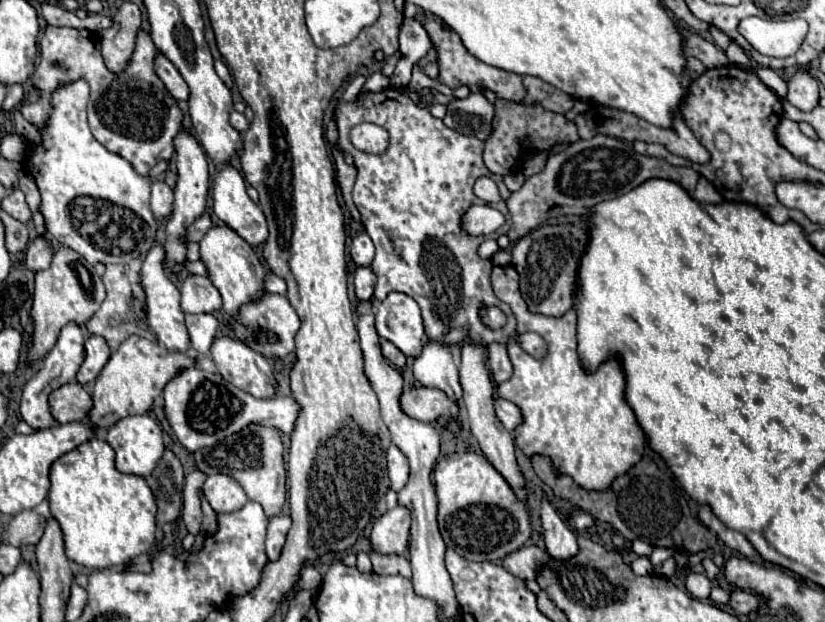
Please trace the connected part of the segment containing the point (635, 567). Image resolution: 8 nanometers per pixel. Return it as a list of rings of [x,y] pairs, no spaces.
[[[638,557],[630,563],[630,569],[636,573],[636,575],[650,575],[652,573],[652,565],[648,561],[648,557]]]

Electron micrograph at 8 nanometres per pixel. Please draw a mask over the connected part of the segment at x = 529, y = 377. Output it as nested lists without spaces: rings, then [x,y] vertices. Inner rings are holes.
[[[498,267],[492,269],[492,287],[500,301],[508,303],[516,315],[518,333],[536,331],[548,341],[548,355],[538,361],[532,359],[526,351],[520,349],[520,345],[510,343],[508,355],[514,365],[514,373],[508,381],[504,381],[496,393],[502,399],[512,401],[522,411],[522,423],[514,429],[514,441],[516,447],[532,459],[532,455],[544,455],[550,461],[556,461],[560,465],[560,473],[568,473],[576,485],[582,489],[608,489],[612,485],[612,477],[620,477],[620,473],[626,473],[640,461],[644,451],[644,433],[636,423],[636,417],[632,409],[624,401],[624,375],[618,361],[608,361],[598,367],[596,373],[586,373],[580,365],[578,353],[576,353],[576,315],[574,309],[570,309],[564,317],[544,317],[544,315],[532,315],[526,309],[526,303],[520,297],[518,289],[518,273],[514,267]]]

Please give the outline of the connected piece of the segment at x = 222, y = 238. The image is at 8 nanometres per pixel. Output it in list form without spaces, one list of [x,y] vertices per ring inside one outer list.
[[[230,227],[208,229],[208,233],[200,241],[200,259],[206,265],[208,279],[220,291],[222,301],[224,301],[224,311],[230,317],[236,315],[236,311],[242,303],[256,299],[264,291],[264,287],[262,287],[262,277],[266,273],[264,267],[260,265],[252,247],[244,239],[240,239]]]

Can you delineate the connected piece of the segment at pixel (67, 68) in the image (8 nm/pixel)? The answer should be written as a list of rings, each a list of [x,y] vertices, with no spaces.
[[[48,25],[44,37],[40,39],[40,63],[32,75],[32,83],[42,91],[42,97],[36,103],[24,105],[22,115],[38,127],[44,125],[50,115],[50,95],[58,83],[84,77],[90,83],[88,123],[92,135],[110,153],[124,157],[138,175],[146,177],[160,159],[172,157],[174,137],[182,125],[182,111],[176,99],[166,91],[164,83],[152,69],[154,57],[156,45],[146,31],[140,31],[132,61],[124,73],[114,75],[104,65],[100,53],[100,35],[96,31]]]

